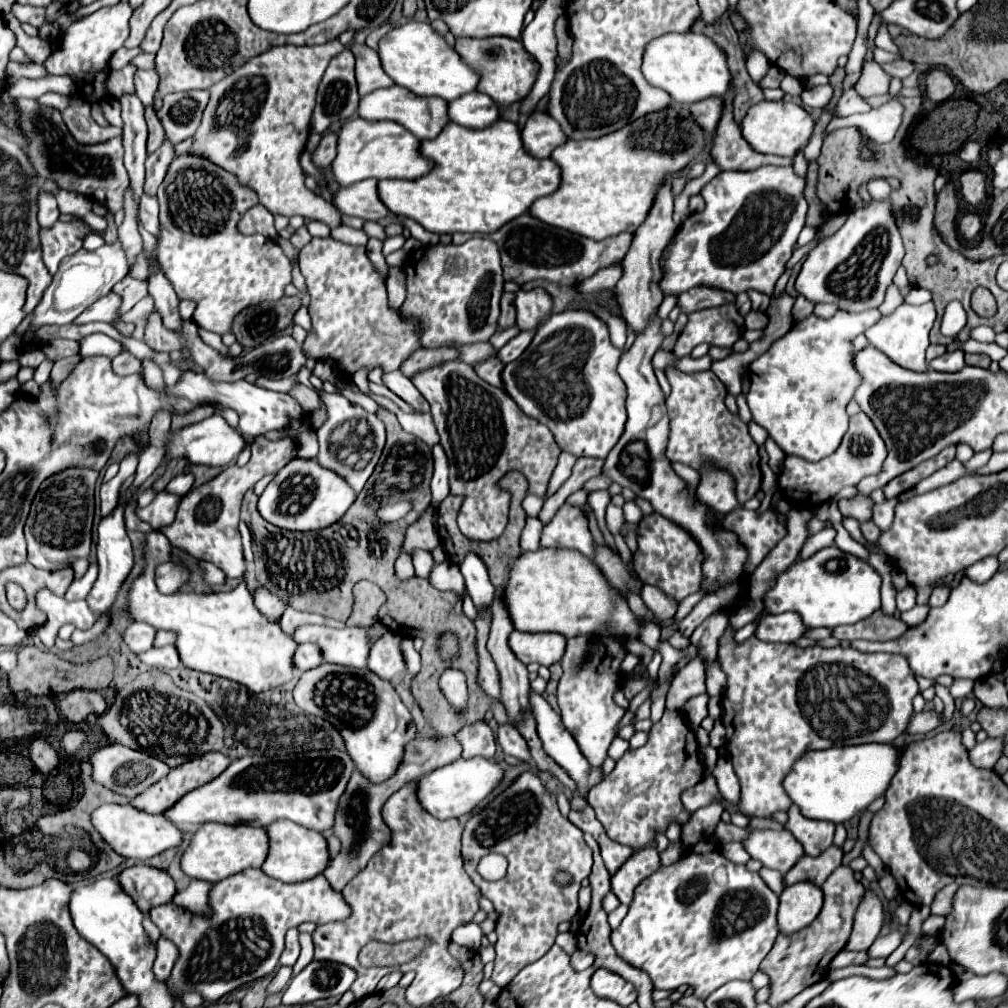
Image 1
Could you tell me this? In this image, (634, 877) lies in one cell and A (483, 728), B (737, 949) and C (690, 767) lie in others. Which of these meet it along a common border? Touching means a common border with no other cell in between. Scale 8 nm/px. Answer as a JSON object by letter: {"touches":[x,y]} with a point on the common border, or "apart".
{"A":"apart","B":{"touches":[640,882]},"C":{"touches":[644,848]}}

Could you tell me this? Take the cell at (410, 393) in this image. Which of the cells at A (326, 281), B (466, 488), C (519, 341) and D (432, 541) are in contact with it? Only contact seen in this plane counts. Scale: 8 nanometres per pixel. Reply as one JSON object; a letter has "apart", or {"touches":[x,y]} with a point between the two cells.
{"A":{"touches":[392,370]},"B":{"touches":[420,393]},"C":"apart","D":"apart"}

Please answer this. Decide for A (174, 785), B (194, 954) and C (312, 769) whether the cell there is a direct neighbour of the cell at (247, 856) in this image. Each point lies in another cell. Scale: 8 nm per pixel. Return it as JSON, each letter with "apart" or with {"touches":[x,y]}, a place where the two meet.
{"A":"apart","B":{"touches":[238,873]},"C":{"touches":[230,823]}}

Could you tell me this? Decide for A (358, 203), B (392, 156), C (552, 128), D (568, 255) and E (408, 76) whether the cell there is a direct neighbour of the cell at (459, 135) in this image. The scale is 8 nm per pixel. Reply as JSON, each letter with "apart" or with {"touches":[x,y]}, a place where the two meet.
{"A":{"touches":[383,201]},"B":{"touches":[421,175]},"C":{"touches":[528,150]},"D":{"touches":[507,223]},"E":"apart"}

